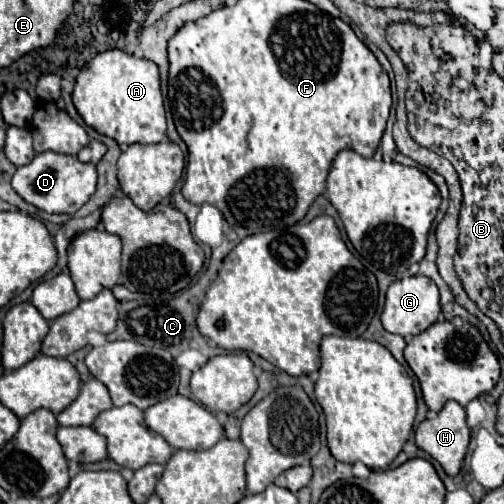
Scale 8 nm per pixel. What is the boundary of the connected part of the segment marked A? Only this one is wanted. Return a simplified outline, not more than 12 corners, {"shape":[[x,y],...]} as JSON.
{"shape":[[97,54],[73,104],[119,146],[165,140],[159,70]]}

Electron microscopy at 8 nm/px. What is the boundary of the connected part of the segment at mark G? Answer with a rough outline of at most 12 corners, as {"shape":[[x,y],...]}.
{"shape":[[427,276],[389,286],[381,322],[407,338],[427,330],[441,312]]}

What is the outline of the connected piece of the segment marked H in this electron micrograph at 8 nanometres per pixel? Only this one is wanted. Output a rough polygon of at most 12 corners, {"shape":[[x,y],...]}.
{"shape":[[447,402],[415,430],[417,448],[459,474],[471,430]]}

